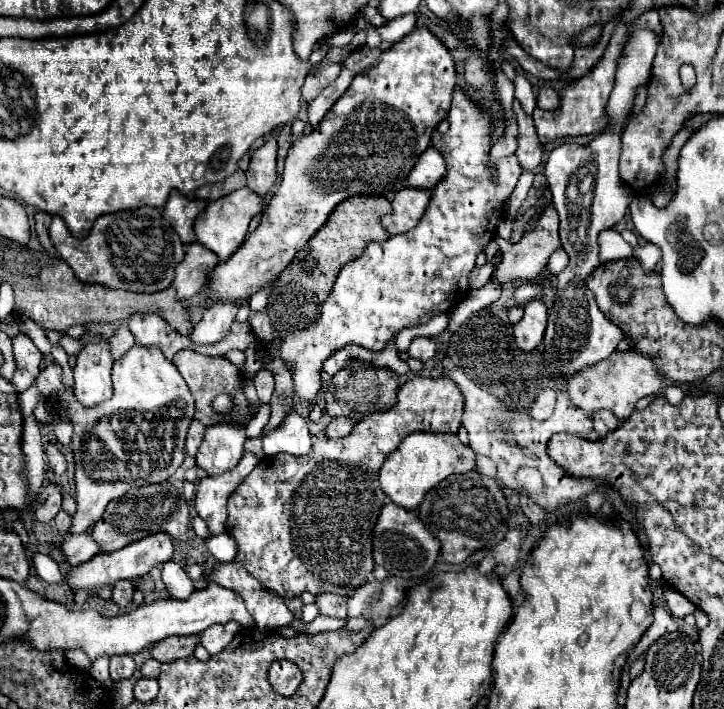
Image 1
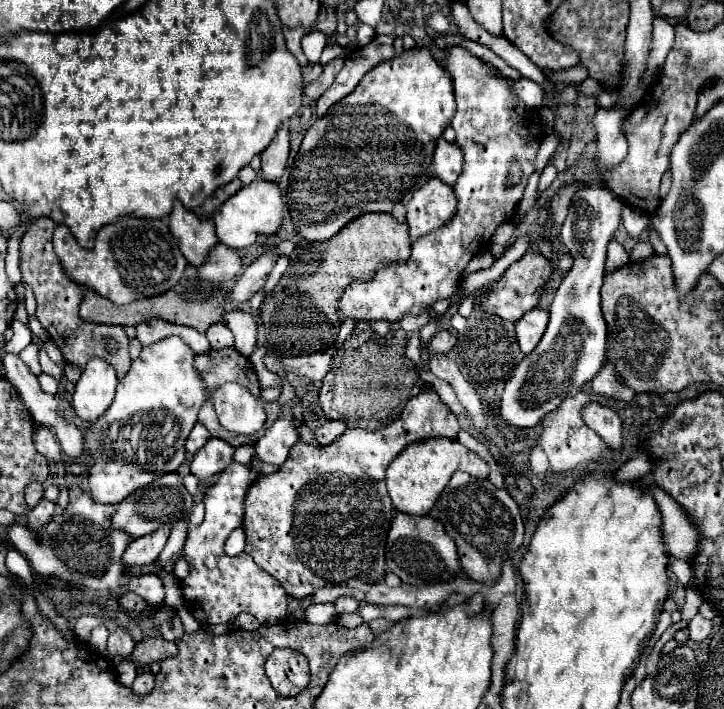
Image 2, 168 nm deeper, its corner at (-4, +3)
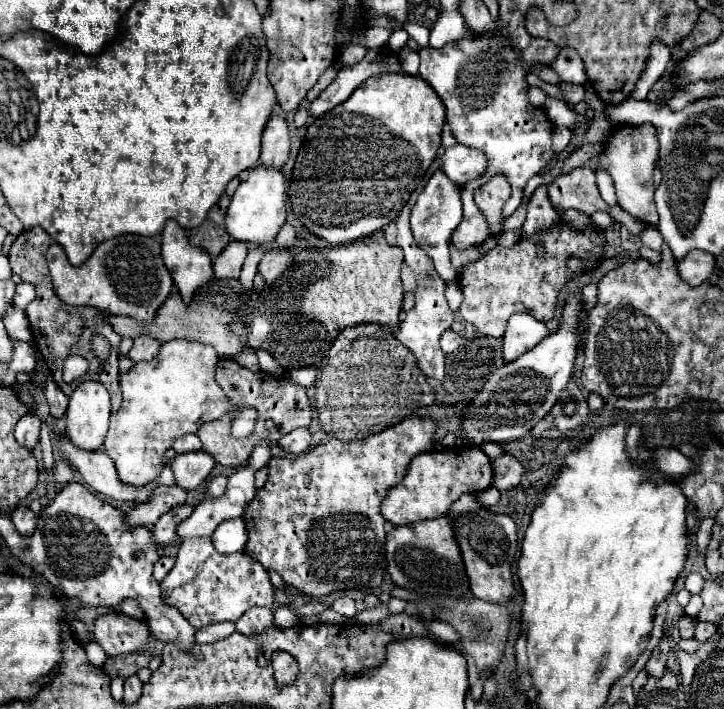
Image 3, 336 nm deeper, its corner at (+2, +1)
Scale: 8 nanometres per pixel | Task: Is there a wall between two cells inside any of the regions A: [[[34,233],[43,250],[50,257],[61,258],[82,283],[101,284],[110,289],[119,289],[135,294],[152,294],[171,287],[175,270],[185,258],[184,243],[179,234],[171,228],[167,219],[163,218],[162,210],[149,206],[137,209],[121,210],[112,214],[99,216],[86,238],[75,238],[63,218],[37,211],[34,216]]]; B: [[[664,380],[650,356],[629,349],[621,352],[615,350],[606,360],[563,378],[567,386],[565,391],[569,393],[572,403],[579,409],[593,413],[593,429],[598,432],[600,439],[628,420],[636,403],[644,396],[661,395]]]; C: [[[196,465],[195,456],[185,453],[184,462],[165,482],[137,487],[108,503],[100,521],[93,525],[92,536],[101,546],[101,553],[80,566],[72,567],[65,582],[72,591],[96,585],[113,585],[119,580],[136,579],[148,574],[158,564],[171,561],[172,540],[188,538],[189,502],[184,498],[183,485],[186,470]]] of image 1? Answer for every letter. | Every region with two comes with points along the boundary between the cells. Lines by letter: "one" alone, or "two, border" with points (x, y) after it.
A: two, border (53, 215), (48, 226), (48, 236), (53, 248), (60, 257)
B: two, border (593, 413), (600, 409), (608, 409), (621, 422)
C: two, border (172, 539), (166, 533), (160, 531), (132, 541), (118, 549), (101, 552)

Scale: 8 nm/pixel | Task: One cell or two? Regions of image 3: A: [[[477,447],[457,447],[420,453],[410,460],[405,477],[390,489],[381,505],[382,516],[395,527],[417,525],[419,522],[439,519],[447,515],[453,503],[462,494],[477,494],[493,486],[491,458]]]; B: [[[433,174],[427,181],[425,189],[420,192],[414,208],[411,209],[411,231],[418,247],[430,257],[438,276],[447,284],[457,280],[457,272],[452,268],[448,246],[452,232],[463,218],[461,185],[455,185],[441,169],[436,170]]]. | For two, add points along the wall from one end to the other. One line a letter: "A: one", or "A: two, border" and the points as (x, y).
A: one
B: one

